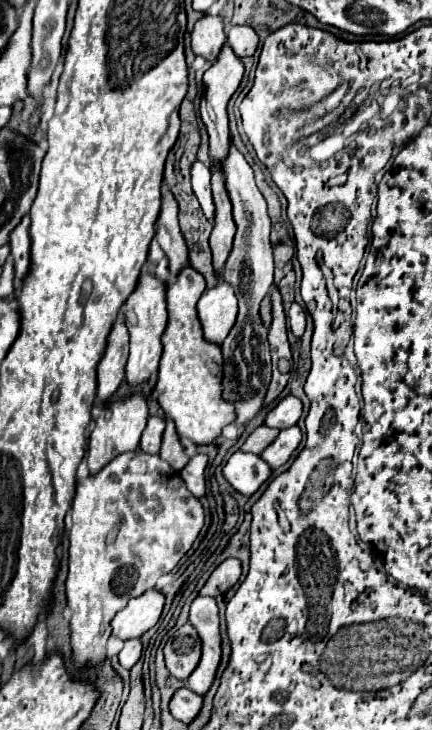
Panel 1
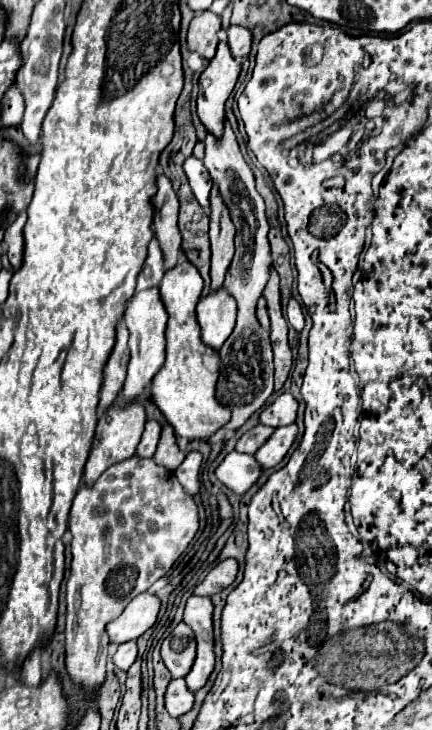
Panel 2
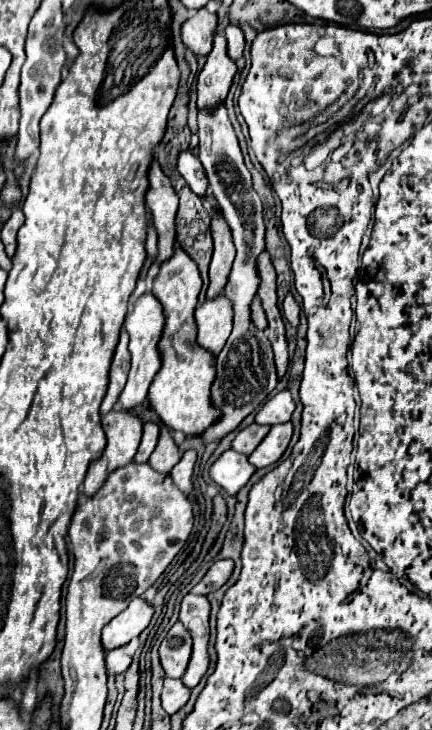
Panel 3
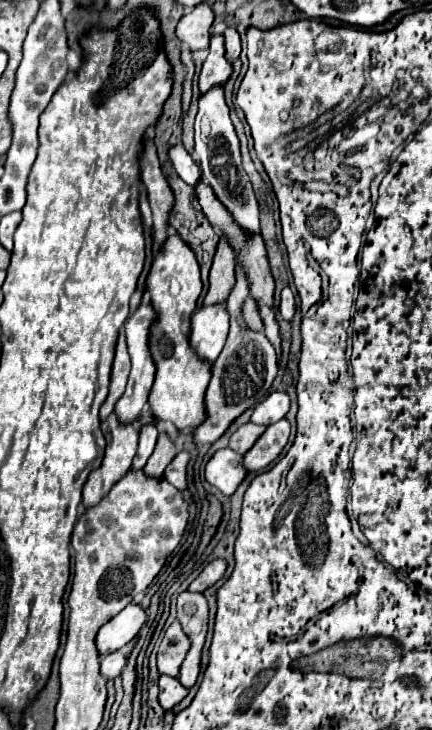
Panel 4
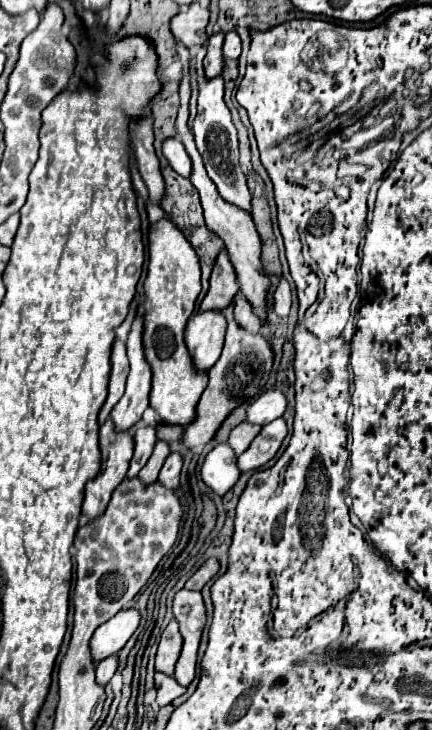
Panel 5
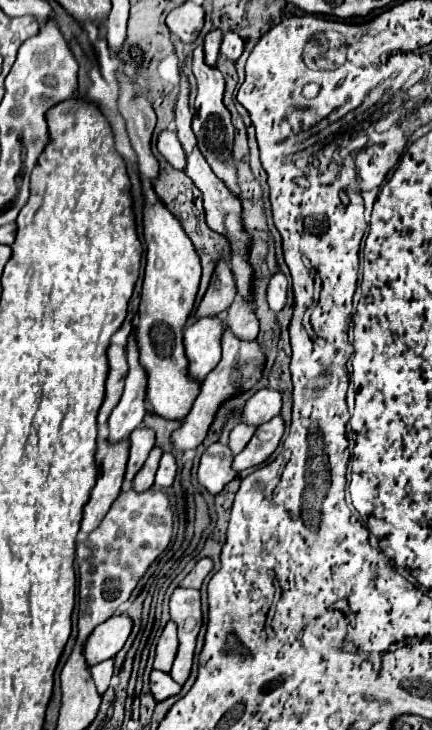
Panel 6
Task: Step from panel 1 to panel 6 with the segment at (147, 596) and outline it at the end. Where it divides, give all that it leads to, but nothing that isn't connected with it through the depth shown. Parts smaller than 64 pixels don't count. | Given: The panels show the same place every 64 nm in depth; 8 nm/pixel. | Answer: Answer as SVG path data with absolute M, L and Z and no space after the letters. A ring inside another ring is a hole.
M112 616L100 626L96 626L88 640L84 642L84 658L88 668L114 658L116 652L124 646L132 630L132 620L128 616Z

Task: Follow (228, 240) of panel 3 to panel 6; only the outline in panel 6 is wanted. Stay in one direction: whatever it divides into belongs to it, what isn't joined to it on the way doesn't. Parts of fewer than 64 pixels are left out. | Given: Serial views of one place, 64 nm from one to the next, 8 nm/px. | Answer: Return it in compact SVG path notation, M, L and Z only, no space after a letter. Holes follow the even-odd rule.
M220 262L214 270L214 276L210 280L210 286L196 310L196 318L206 318L206 316L220 316L228 306L232 304L236 296L236 284L232 270L226 262Z

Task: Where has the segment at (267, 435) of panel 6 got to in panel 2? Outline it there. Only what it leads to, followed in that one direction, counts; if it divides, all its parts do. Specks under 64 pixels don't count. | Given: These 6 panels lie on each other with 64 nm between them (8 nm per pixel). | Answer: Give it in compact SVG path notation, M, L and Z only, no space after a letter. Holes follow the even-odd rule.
M288 424L288 426L280 426L274 430L274 434L264 442L264 448L258 448L254 458L262 468L272 468L276 466L286 452L290 450L294 438L296 438L296 424Z

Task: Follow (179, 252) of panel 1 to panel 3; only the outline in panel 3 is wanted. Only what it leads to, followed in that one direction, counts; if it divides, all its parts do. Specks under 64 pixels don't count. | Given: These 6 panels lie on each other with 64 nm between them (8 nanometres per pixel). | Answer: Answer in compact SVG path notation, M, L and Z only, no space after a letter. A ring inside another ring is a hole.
M154 158L148 170L148 192L146 192L146 206L150 208L156 232L158 232L158 260L168 260L172 256L172 248L176 244L174 232L174 216L178 210L178 196L158 166Z

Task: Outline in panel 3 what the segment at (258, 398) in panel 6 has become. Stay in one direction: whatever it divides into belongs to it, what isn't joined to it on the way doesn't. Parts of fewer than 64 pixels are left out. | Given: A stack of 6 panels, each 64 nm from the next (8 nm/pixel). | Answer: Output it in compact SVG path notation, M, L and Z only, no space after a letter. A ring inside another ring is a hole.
M282 390L278 392L276 396L272 396L256 414L254 422L256 424L268 424L268 426L274 426L274 424L280 424L280 422L288 422L290 416L294 412L294 402L292 402L292 396L288 390Z

